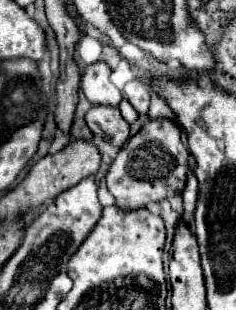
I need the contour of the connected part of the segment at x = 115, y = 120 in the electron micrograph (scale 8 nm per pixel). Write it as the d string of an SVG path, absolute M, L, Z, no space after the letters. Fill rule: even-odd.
M92 106L86 112L86 124L94 136L112 144L114 148L122 148L130 138L130 126L120 116L118 108L96 108Z

